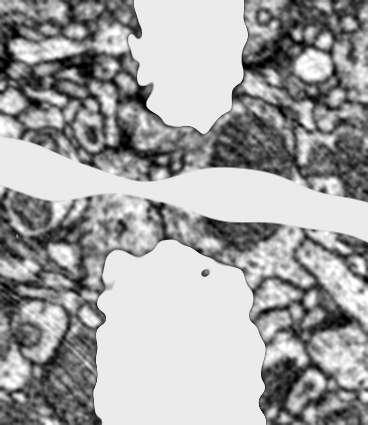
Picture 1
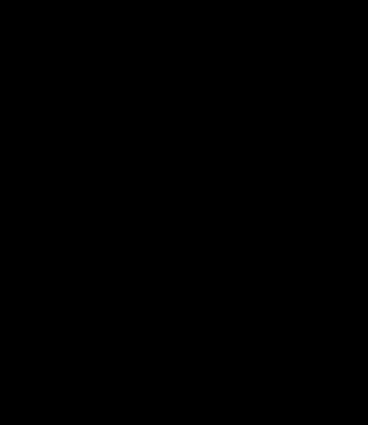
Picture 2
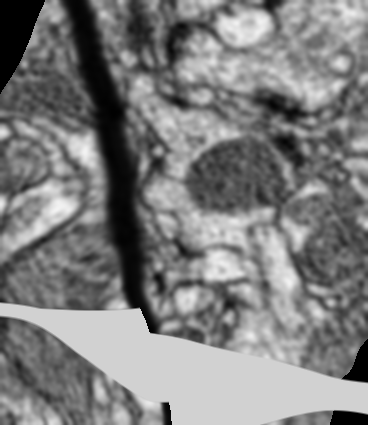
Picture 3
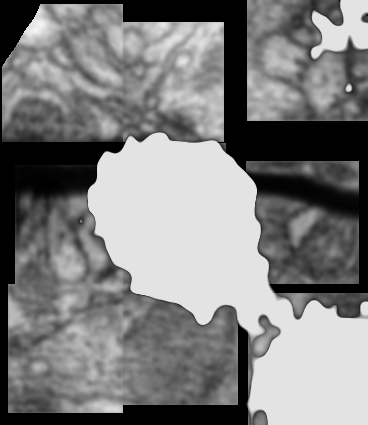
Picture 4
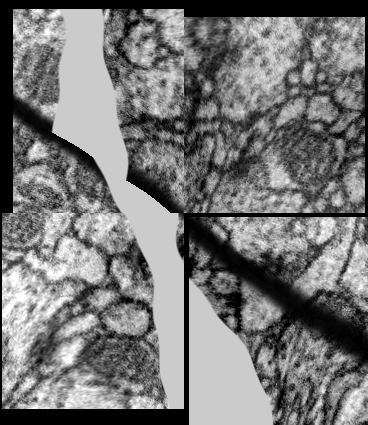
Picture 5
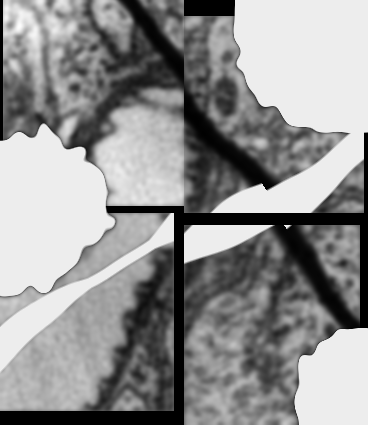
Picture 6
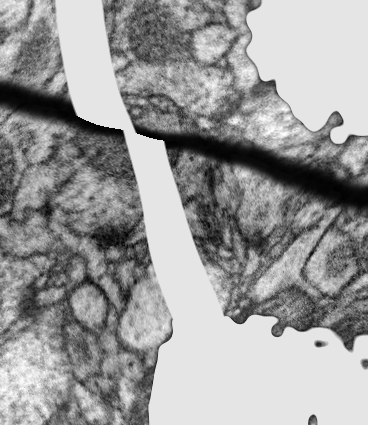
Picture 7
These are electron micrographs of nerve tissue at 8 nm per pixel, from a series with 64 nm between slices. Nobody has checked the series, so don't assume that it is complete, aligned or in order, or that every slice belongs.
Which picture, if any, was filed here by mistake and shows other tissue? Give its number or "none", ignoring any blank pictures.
6

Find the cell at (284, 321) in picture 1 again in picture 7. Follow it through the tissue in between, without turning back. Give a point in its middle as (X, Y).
(90, 308)

